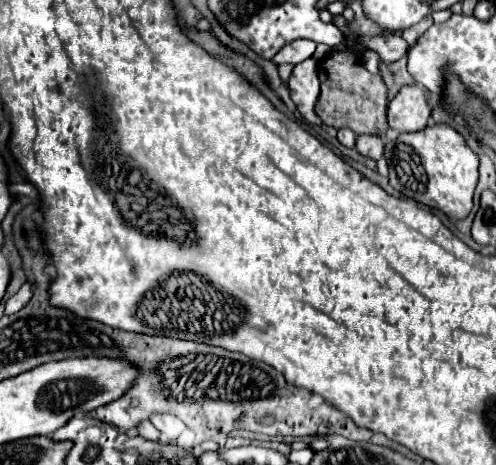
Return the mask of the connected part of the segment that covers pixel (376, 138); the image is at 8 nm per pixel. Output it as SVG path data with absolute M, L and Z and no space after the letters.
M358 135L358 141L356 141L356 149L362 153L362 155L368 155L372 159L380 159L380 155L384 153L384 141L380 135Z

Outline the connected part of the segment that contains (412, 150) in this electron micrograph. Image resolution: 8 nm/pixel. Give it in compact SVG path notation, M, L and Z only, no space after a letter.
M436 123L418 133L402 133L398 137L394 137L392 143L386 145L386 157L388 157L388 169L390 169L390 185L396 191L400 191L402 195L406 195L422 205L440 209L442 213L446 213L452 219L466 219L470 215L472 195L474 195L476 181L478 181L478 157L466 145L464 137L460 133L456 133L452 127Z

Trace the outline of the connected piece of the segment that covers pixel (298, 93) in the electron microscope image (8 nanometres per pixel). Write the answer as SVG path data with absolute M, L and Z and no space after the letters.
M308 58L294 67L290 75L292 99L298 105L298 111L306 117L308 123L320 125L322 119L316 113L316 103L320 97L318 64L314 58Z

